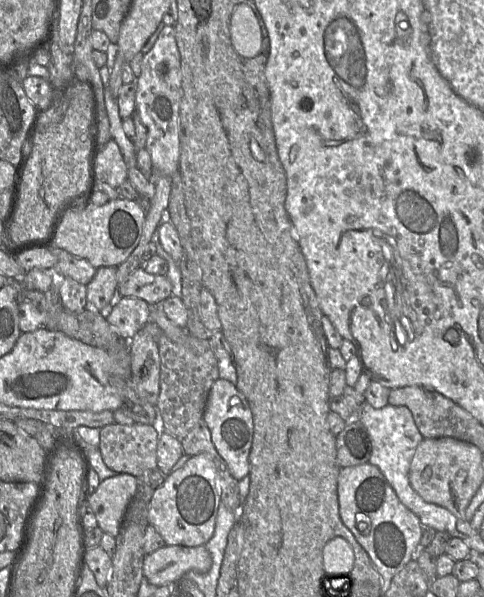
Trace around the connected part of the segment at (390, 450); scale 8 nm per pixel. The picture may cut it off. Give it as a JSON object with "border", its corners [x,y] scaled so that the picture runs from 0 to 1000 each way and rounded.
{"border":[[[752,675],[744,685],[744,705],[758,719],[769,744],[762,777],[783,784],[831,844],[864,864],[876,884],[924,891],[932,899],[959,905],[959,894],[944,886],[946,868],[921,851],[876,839],[847,811],[847,777],[860,750],[876,735],[849,688],[835,678],[800,677],[787,685],[775,685],[764,677]]]}

